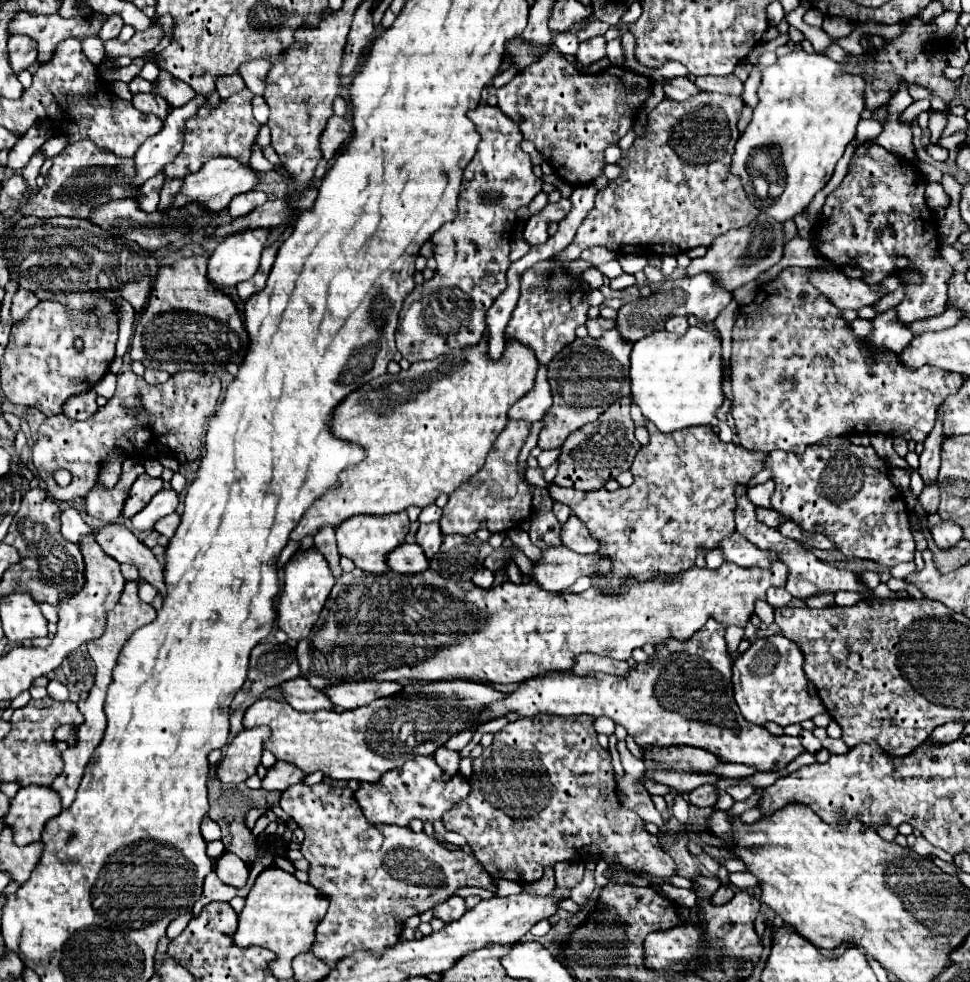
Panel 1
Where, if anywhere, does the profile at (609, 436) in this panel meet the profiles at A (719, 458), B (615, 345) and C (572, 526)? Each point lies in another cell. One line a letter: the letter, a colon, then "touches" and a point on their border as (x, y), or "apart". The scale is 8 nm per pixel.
A: touches (576, 488)
B: touches (596, 420)
C: apart

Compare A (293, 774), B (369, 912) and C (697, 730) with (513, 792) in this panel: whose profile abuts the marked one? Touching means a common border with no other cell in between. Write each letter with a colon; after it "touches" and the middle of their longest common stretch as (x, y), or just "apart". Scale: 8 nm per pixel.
A: apart
B: touches (482, 866)
C: touches (554, 715)

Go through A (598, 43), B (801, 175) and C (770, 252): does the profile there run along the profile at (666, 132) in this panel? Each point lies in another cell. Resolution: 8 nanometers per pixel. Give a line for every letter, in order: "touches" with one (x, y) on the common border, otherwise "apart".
A: apart
B: touches (740, 177)
C: touches (734, 228)

